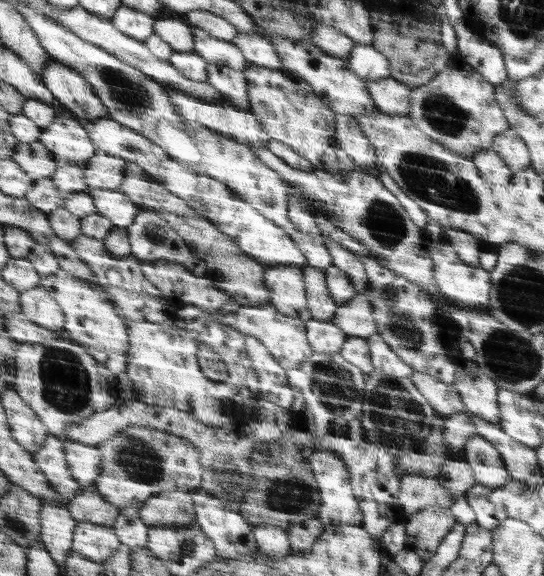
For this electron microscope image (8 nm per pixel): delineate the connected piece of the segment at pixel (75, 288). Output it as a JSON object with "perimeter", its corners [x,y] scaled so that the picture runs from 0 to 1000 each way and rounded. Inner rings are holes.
{"perimeter":[[[108,470],[101,481],[94,477],[94,484],[83,484],[75,495],[86,498],[94,505],[94,512],[101,512],[101,519],[108,519],[112,533],[123,540],[119,571],[134,582],[138,592],[145,592],[153,599],[171,599],[178,606],[200,606],[200,613],[226,613],[226,616],[237,613],[237,606],[241,606],[237,568],[219,550],[211,526],[204,526],[204,519],[189,509],[193,502],[147,481],[138,481],[123,470]]]}

